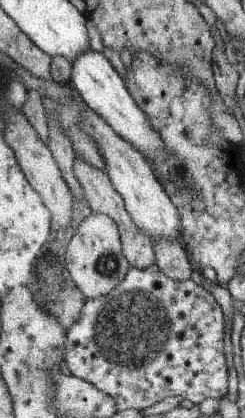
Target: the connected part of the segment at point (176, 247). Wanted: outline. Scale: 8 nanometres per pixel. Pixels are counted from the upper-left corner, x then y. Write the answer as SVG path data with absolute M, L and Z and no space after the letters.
M156 240L153 249L155 265L163 275L180 282L191 280L194 267L180 241Z

